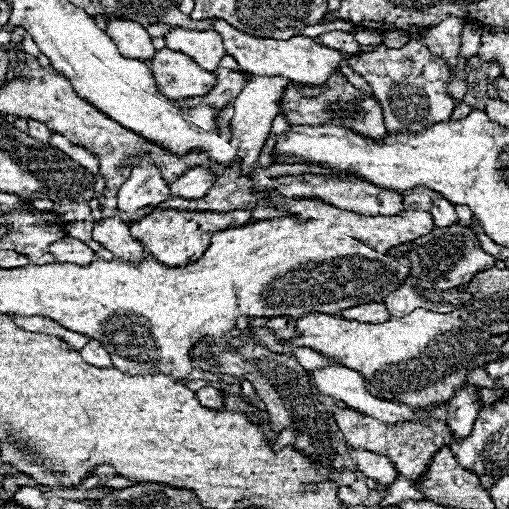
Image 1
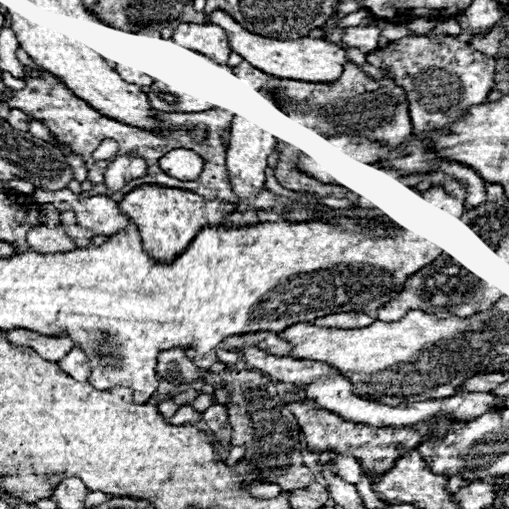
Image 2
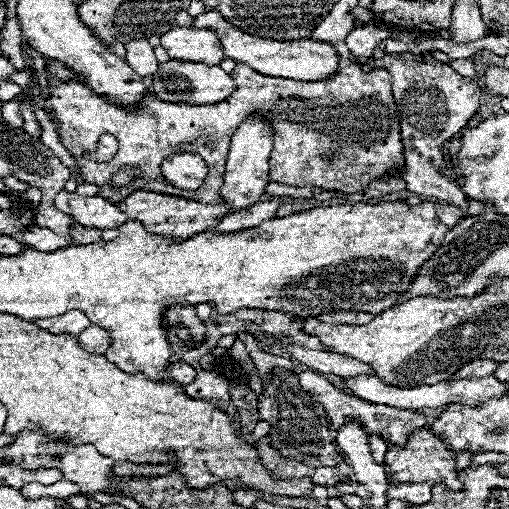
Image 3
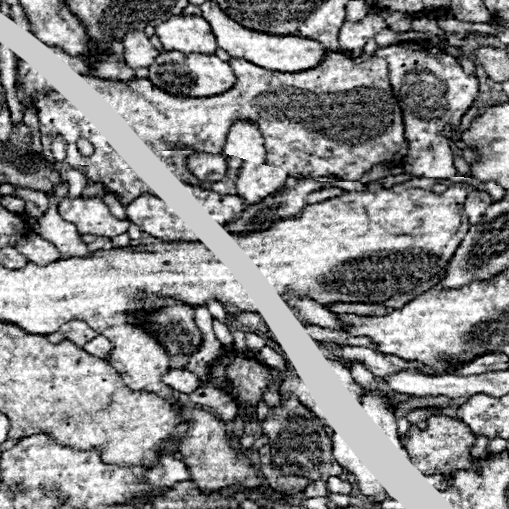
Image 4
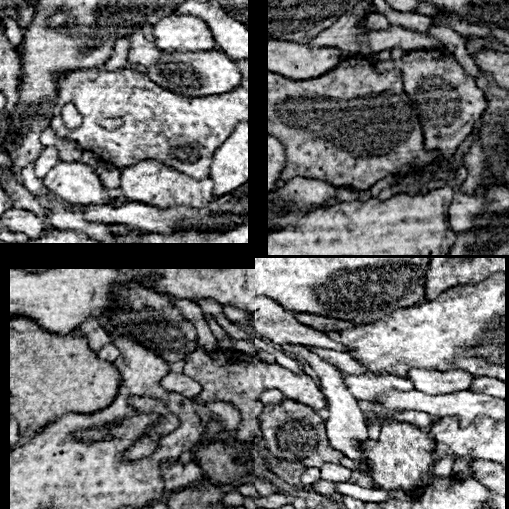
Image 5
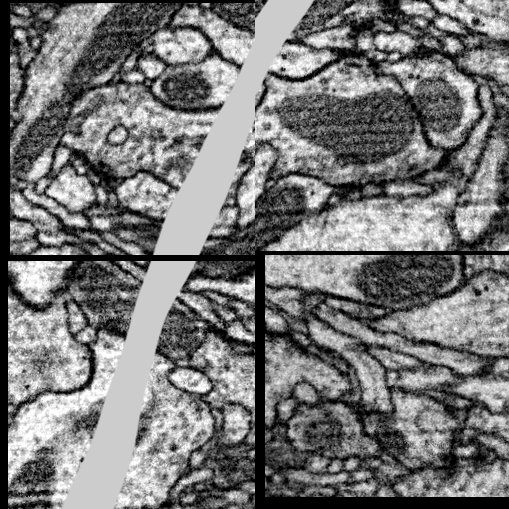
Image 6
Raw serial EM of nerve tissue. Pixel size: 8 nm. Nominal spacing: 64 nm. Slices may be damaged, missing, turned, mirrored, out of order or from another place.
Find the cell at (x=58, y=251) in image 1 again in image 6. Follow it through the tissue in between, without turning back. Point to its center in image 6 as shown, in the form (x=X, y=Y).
(x=14, y=230)

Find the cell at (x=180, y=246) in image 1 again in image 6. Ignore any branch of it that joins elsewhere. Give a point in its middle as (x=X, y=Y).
(x=144, y=193)

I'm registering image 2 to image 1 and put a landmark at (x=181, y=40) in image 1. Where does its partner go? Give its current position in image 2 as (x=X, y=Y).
(x=192, y=38)

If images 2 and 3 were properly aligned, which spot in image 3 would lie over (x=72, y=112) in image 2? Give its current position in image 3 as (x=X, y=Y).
(x=73, y=108)

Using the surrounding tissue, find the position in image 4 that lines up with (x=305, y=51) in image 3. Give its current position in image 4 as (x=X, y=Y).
(x=296, y=46)

